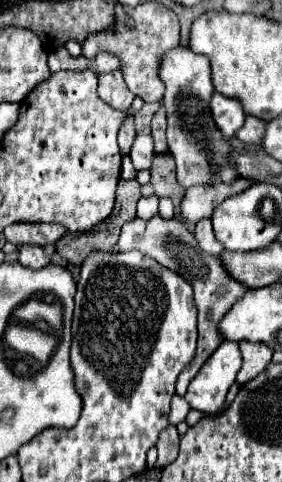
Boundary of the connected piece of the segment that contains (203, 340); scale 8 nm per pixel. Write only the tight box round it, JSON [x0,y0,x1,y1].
[118,215,248,397]

